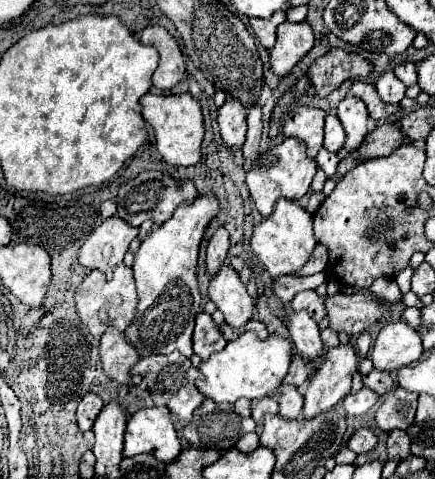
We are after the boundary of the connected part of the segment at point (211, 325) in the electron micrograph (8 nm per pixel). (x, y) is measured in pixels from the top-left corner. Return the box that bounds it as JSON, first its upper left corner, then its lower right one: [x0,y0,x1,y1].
[193,313,227,361]

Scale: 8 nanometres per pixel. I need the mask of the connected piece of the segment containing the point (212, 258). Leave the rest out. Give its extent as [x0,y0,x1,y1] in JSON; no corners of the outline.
[207,227,229,277]

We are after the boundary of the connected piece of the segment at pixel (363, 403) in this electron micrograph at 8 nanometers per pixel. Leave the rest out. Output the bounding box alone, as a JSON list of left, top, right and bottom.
[343,387,379,415]

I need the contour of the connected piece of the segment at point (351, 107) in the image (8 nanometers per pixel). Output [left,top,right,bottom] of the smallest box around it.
[337,95,369,153]

